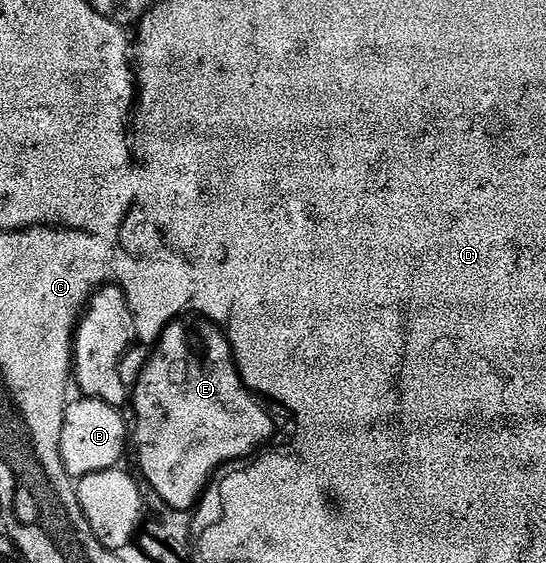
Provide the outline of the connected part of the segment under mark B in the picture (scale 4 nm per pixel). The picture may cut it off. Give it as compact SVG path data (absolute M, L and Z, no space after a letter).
M73 384L66 386L57 406L60 408L59 452L64 472L72 480L80 480L84 475L113 469L127 443L126 426L133 425L133 422L129 418L120 418L116 407L109 405L101 395L78 389Z

